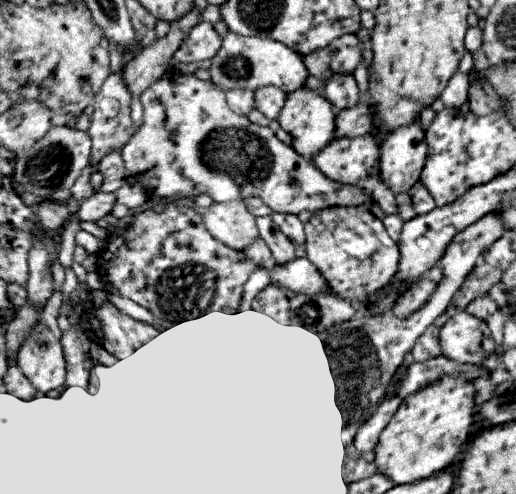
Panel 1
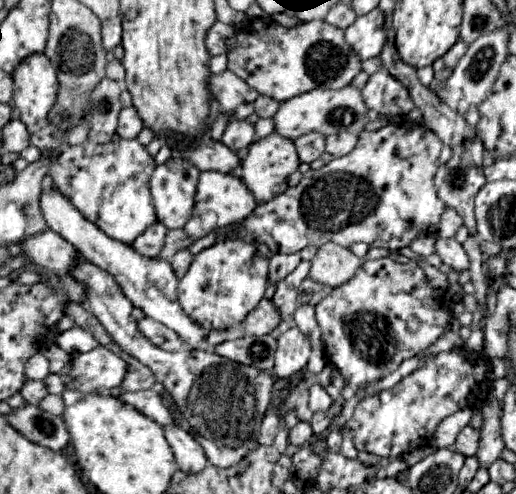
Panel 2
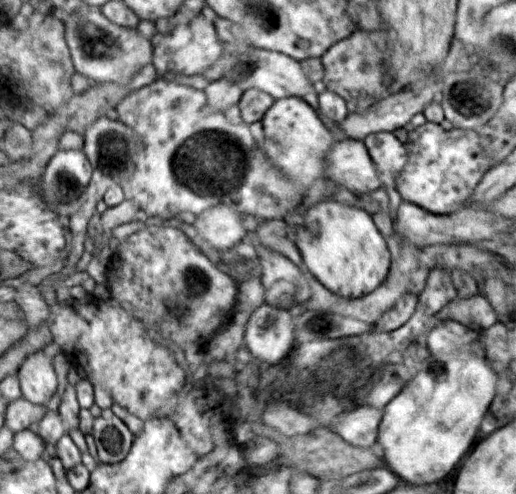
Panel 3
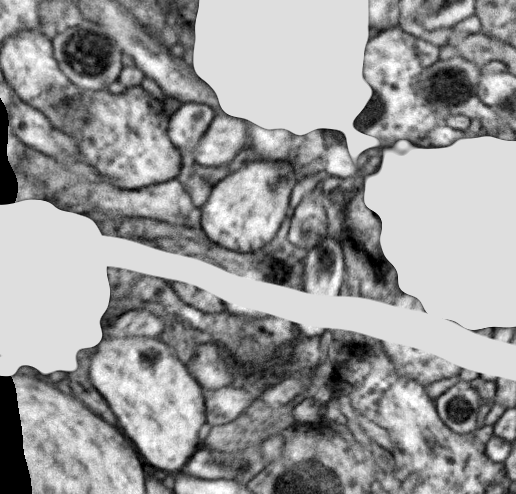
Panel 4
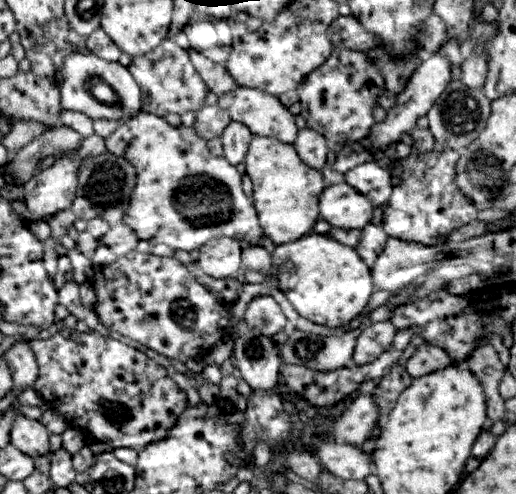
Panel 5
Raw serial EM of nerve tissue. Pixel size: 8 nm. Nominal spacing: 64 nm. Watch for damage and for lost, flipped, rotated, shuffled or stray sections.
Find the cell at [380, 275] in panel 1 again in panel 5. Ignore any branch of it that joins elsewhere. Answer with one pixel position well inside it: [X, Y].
[328, 284]

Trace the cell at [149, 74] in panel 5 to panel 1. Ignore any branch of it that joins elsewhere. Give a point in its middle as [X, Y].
[201, 44]

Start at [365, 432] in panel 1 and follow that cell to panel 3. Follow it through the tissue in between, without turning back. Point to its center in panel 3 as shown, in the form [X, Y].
[359, 427]

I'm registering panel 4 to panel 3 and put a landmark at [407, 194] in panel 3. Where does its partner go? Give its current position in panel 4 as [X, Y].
[168, 172]

